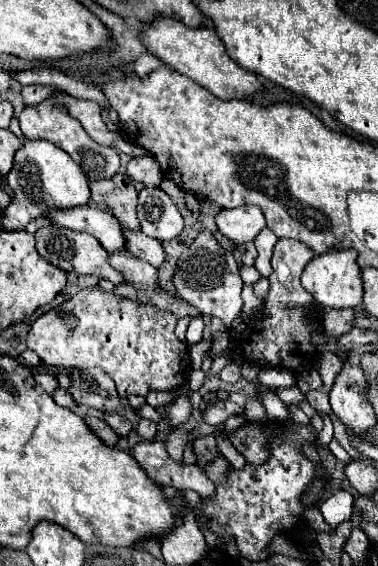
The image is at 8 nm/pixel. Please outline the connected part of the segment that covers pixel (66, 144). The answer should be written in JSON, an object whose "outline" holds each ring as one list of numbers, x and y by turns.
{"outline":[[44,100,32,108,24,108,22,114,18,116,18,120,20,120,20,128,22,128,26,140,48,140,48,142,56,144,58,148,62,148,64,152,70,154,70,158,82,168,82,172,86,174,86,178,90,182,108,180,108,178,116,176,116,172,120,168,120,160,118,160,116,150,110,146,96,144,86,134,82,124,78,120,72,120,72,116,68,116,62,108,56,108,56,104,48,104,48,100]]}

